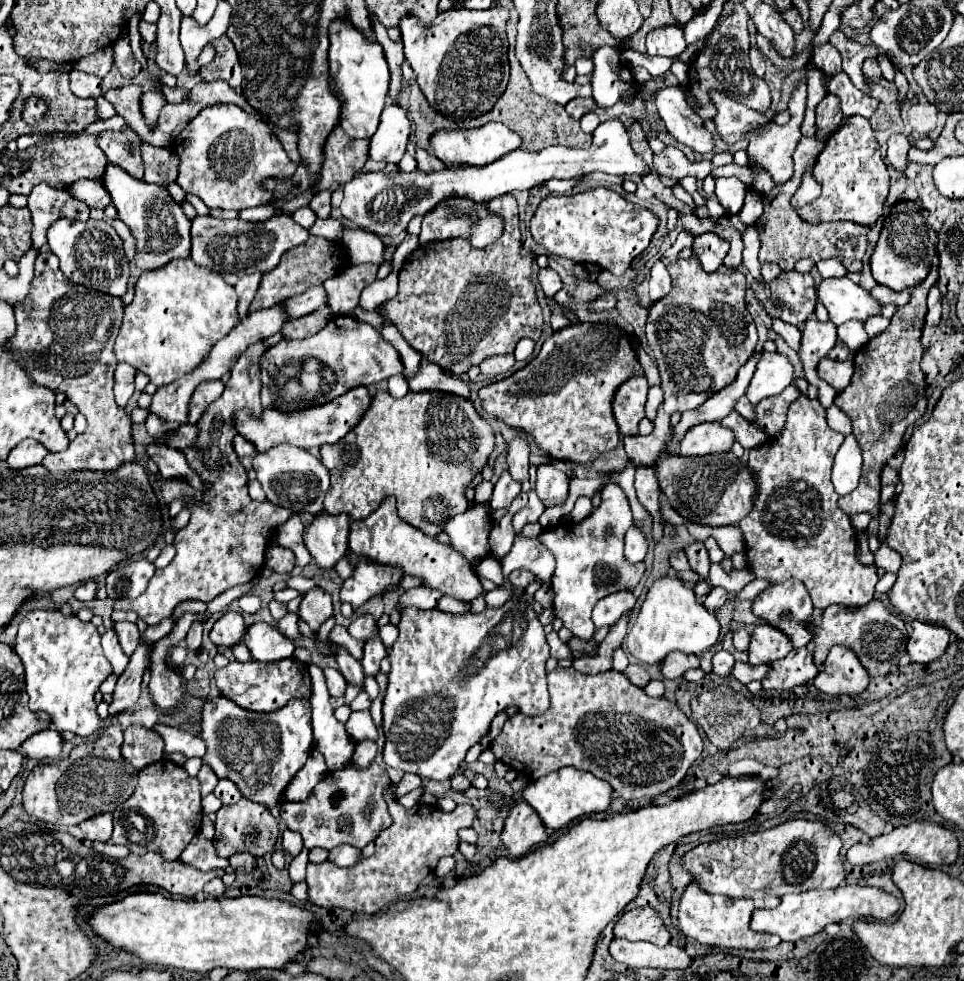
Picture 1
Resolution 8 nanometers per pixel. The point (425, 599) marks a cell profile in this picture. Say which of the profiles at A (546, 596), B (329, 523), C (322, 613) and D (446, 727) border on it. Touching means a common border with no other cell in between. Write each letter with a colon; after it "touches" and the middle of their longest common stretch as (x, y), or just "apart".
A: apart
B: apart
C: apart
D: touches (413, 606)

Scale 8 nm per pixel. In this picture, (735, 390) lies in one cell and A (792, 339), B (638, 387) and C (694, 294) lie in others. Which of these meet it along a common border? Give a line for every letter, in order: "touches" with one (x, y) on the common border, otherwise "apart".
A: apart
B: apart
C: touches (721, 389)

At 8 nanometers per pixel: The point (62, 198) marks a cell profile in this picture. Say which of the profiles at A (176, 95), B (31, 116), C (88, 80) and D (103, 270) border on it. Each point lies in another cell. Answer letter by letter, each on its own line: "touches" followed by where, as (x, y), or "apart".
A: apart
B: apart
C: apart
D: touches (61, 219)

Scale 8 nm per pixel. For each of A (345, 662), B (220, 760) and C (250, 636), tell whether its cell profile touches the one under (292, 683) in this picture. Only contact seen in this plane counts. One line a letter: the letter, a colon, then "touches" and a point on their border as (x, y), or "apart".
A: apart
B: touches (261, 711)
C: touches (272, 661)

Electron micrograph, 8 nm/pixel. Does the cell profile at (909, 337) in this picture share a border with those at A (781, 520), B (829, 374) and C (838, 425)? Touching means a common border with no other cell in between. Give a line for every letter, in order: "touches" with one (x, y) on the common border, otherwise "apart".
A: touches (842, 509)
B: touches (851, 377)
C: touches (846, 415)

